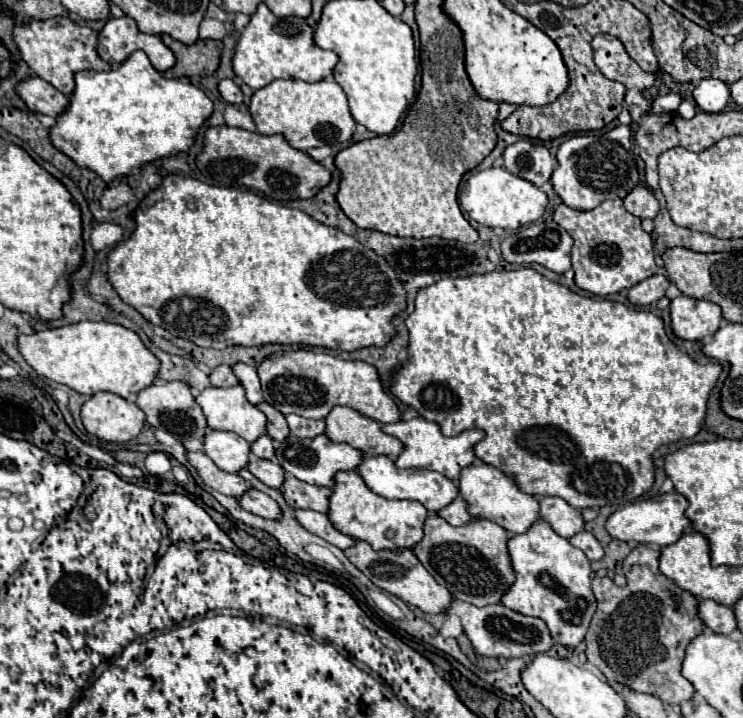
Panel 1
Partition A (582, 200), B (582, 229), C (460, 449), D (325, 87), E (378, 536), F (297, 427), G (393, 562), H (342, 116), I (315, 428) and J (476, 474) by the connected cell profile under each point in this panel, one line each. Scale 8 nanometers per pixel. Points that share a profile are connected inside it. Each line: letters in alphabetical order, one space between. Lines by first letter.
A
B
C
D H
E
F I
G
J

